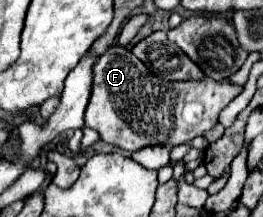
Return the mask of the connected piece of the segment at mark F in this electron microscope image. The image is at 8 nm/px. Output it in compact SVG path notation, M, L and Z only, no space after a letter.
M114 44L94 64L94 82L84 112L84 124L94 128L104 142L120 146L126 152L148 144L176 146L210 130L218 122L220 110L240 92L242 86L232 86L226 80L164 82L152 76L128 48Z

